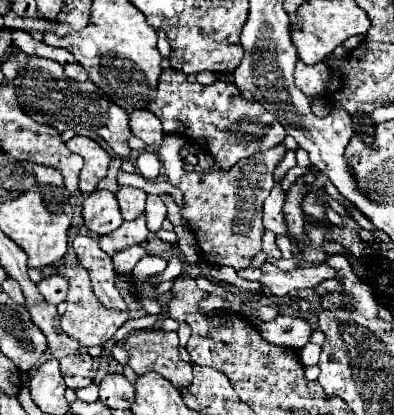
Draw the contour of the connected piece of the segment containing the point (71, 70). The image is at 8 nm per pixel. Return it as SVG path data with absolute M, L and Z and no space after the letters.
M74 63L74 65L64 65L64 69L66 69L66 77L70 77L70 79L74 79L74 81L86 81L86 79L88 79L88 73L86 73L84 67L78 65L78 63Z

